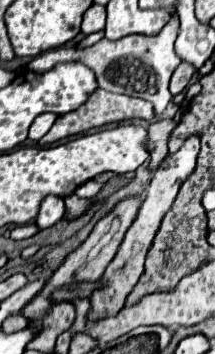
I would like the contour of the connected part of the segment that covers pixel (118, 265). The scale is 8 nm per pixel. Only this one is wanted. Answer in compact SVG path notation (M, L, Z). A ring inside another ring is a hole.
M193 135L189 137L183 147L173 153L173 155L167 155L167 159L161 163L161 167L153 173L153 179L147 187L147 197L137 213L137 219L133 221L133 225L129 227L115 259L107 265L105 273L103 273L103 281L105 281L105 289L101 289L101 293L93 293L91 297L91 309L89 309L89 321L97 321L101 317L109 317L113 313L117 313L123 303L125 303L125 297L129 295L129 291L135 287L135 283L139 281L141 273L143 273L143 265L145 265L145 257L149 253L149 247L153 243L153 237L157 235L157 229L165 217L165 213L169 211L169 207L173 205L175 197L177 197L177 191L179 191L179 185L193 173L195 169L195 161L197 161L197 153L199 153L199 137Z

